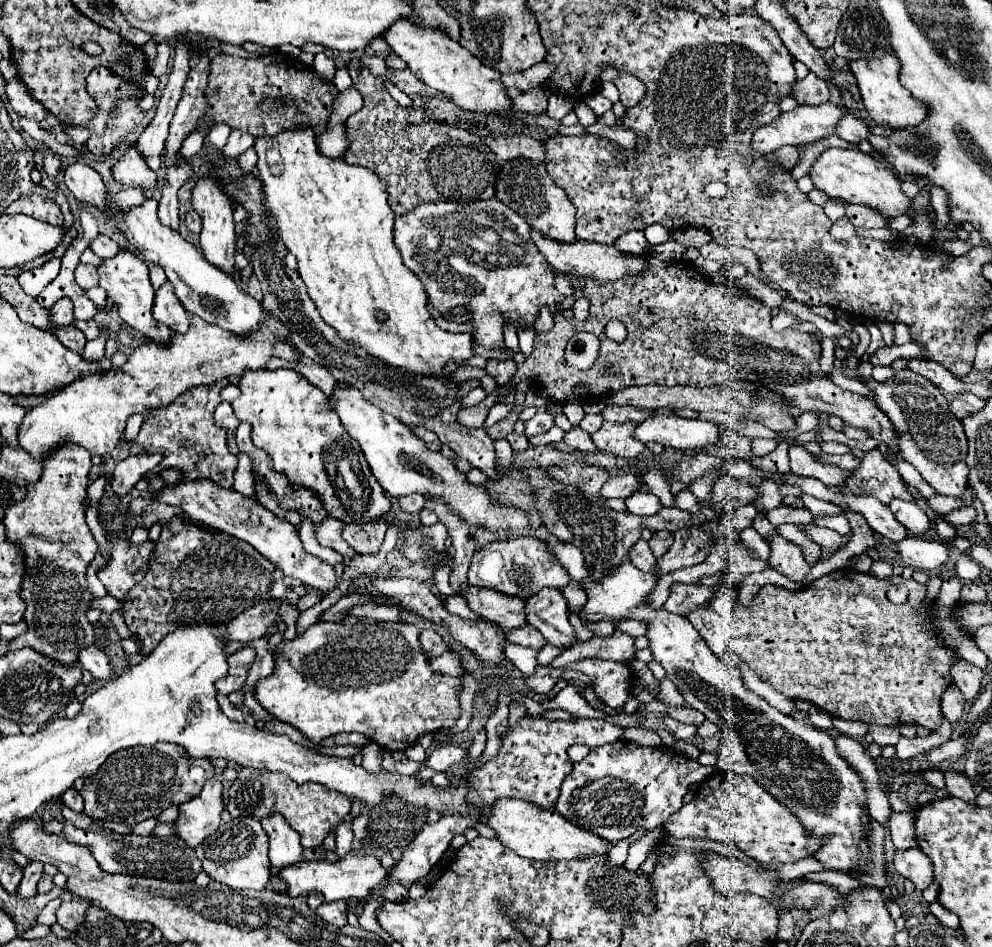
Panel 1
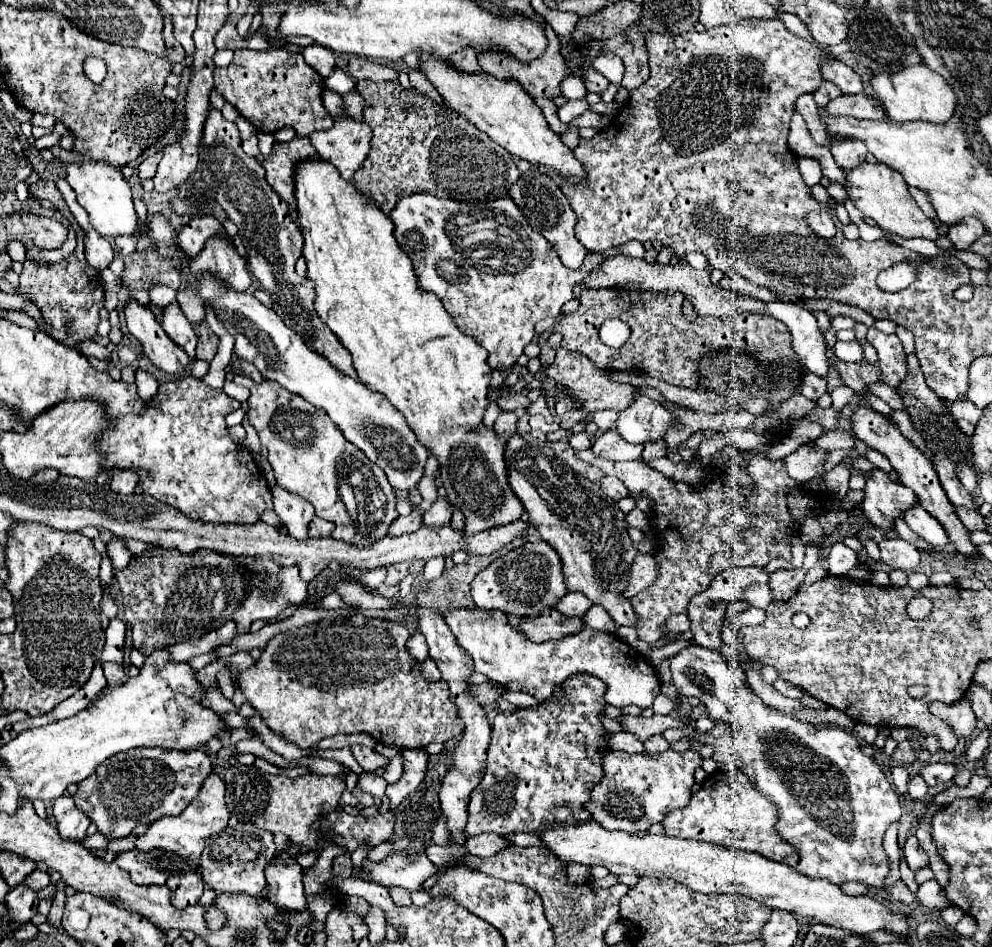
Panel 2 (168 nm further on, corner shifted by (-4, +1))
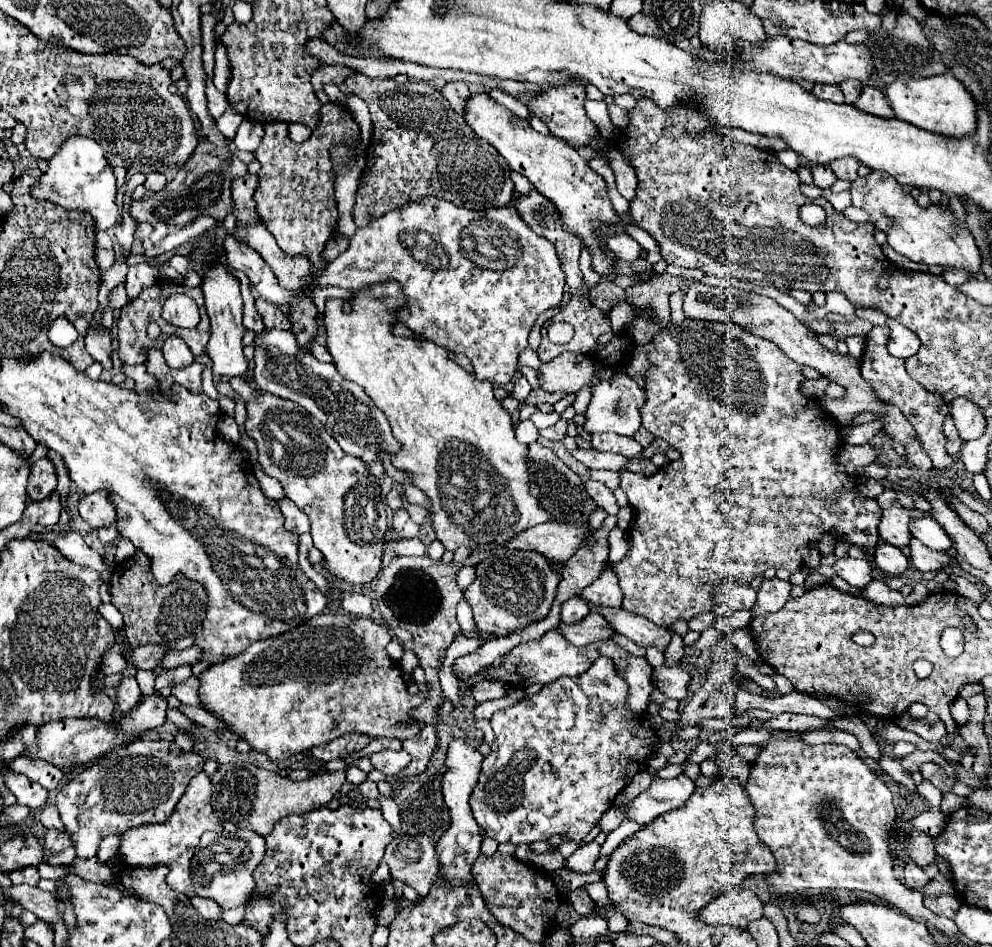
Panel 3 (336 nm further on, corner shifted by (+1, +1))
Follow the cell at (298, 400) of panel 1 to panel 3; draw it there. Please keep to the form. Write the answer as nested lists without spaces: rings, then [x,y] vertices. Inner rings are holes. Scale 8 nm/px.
[[[232,378],[230,386],[246,400],[248,408],[248,418],[246,418],[246,432],[250,438],[256,440],[258,444],[258,462],[262,470],[276,478],[282,484],[282,490],[286,498],[290,498],[296,506],[300,506],[302,512],[306,512],[310,520],[310,536],[314,540],[314,546],[322,552],[322,566],[338,580],[350,582],[350,584],[368,584],[376,578],[384,554],[384,534],[388,530],[386,522],[386,504],[380,494],[380,484],[378,478],[372,476],[366,468],[366,462],[362,462],[356,456],[344,454],[340,450],[338,442],[316,422],[316,418],[308,418],[300,406],[294,402],[288,402],[284,398],[272,398],[270,394],[256,394],[242,378]],[[358,488],[358,500],[356,508],[344,508],[344,498],[346,494]]]

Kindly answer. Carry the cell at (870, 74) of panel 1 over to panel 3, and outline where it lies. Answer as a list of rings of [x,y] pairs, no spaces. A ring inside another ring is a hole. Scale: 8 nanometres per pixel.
[[[950,72],[920,80],[896,80],[888,84],[886,96],[898,120],[948,138],[964,138],[976,132],[976,102],[966,86]]]

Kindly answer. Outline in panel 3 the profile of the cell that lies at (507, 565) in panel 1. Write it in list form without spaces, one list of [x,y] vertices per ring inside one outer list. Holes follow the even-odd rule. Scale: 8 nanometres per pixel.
[[[504,550],[488,556],[476,566],[476,580],[468,586],[464,598],[472,606],[474,622],[480,632],[490,636],[508,636],[546,618],[560,580],[562,574],[554,570],[542,554]]]

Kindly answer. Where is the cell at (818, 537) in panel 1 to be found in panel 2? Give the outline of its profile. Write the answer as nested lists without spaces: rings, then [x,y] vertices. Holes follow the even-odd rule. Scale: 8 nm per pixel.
[[[835,542],[829,550],[829,556],[827,556],[827,562],[829,562],[829,572],[835,574],[835,576],[845,576],[851,568],[857,566],[859,558],[857,554],[845,546],[843,542]]]

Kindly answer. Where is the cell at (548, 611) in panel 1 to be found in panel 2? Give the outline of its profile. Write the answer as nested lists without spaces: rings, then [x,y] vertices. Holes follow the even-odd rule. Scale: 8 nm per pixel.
[[[567,592],[557,604],[555,604],[555,610],[559,610],[563,616],[567,618],[579,618],[587,612],[587,608],[591,606],[589,598],[585,598],[583,594],[579,592]]]

